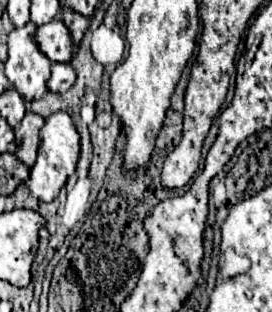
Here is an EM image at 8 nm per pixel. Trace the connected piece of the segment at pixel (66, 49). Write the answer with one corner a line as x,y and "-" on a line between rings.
62,20
36,26
34,42
50,62
70,62
72,58
72,38

